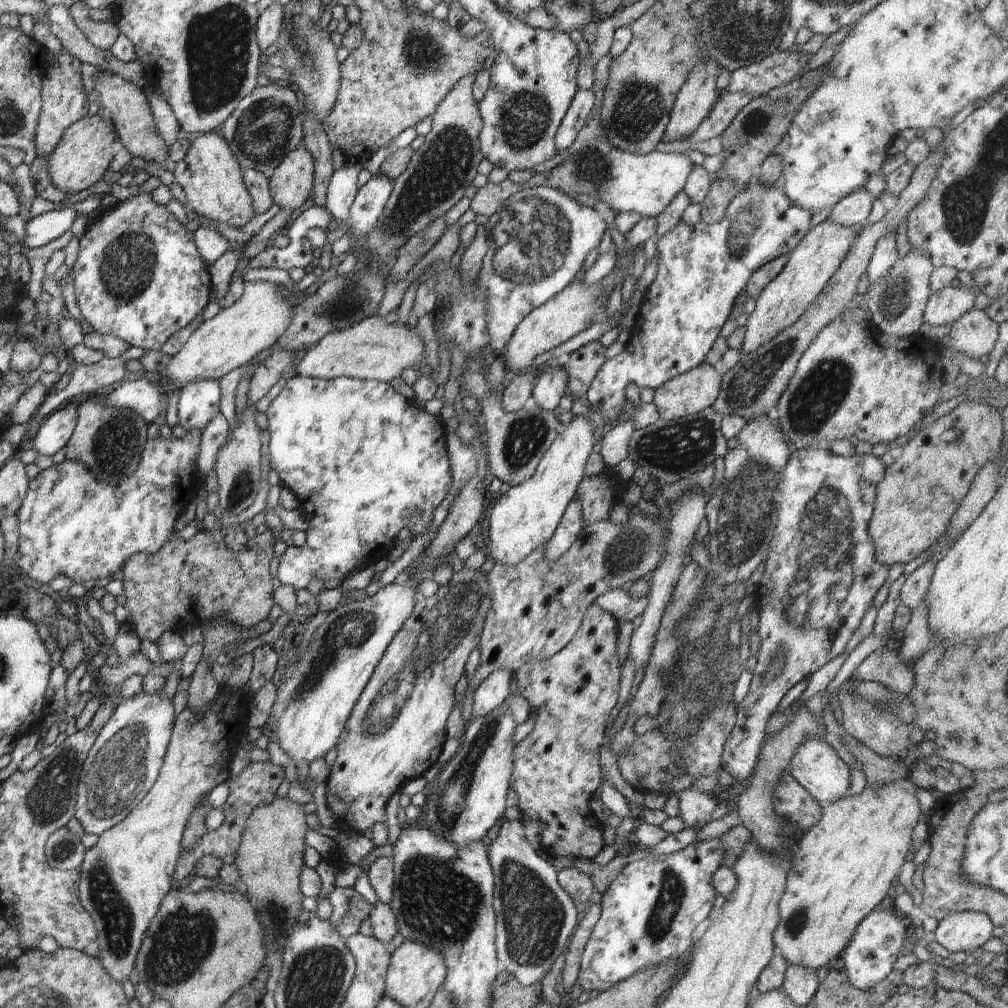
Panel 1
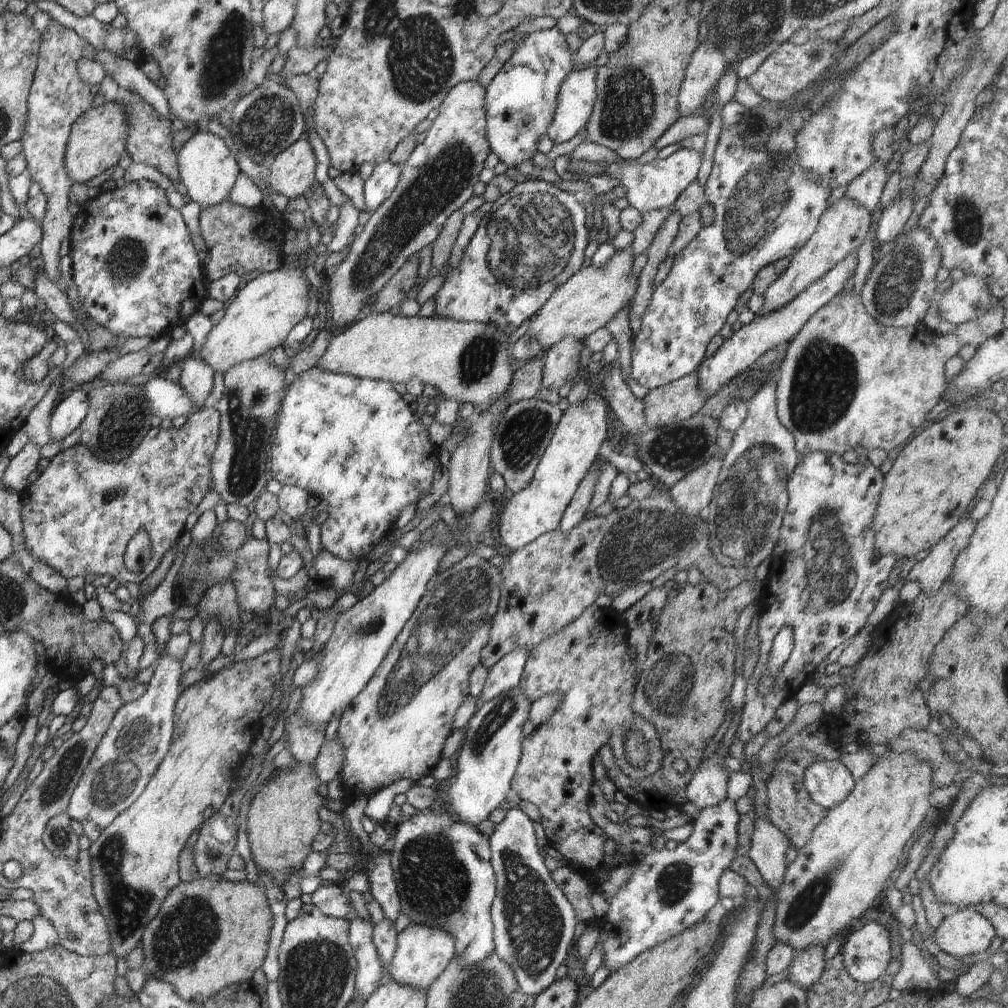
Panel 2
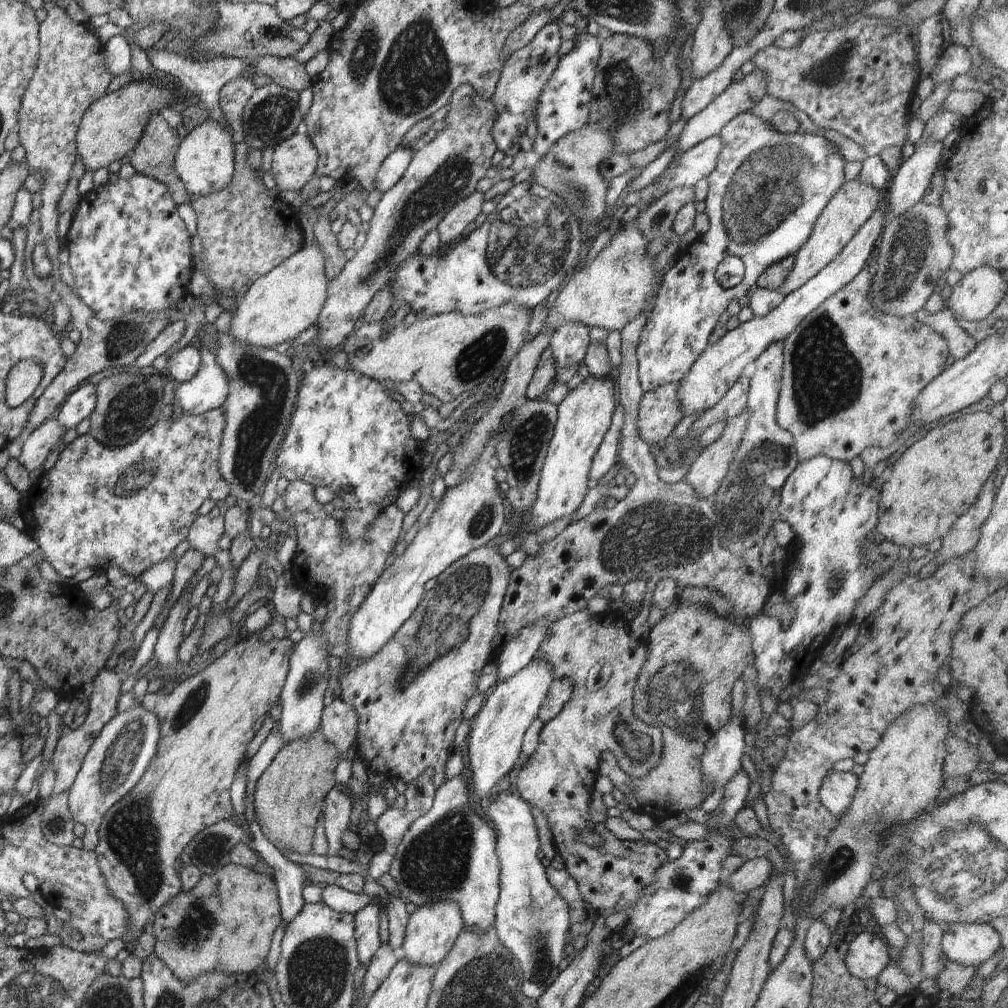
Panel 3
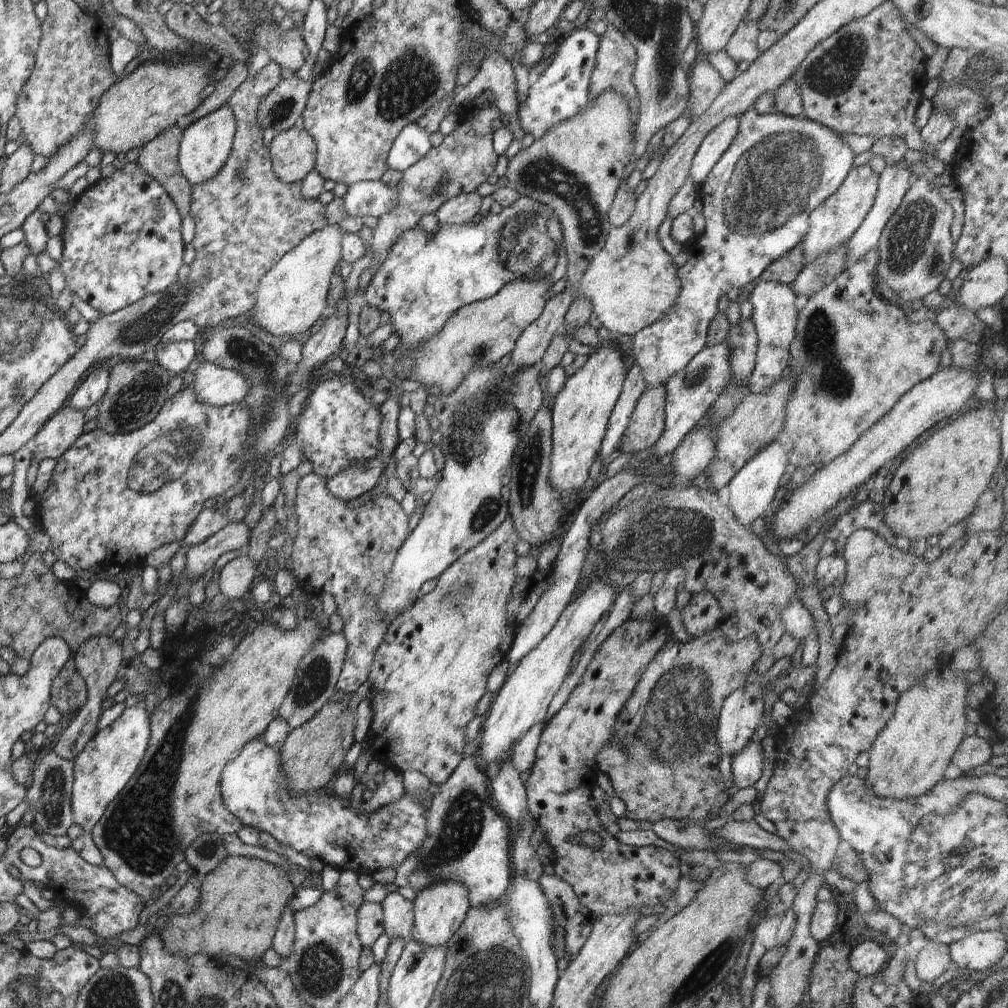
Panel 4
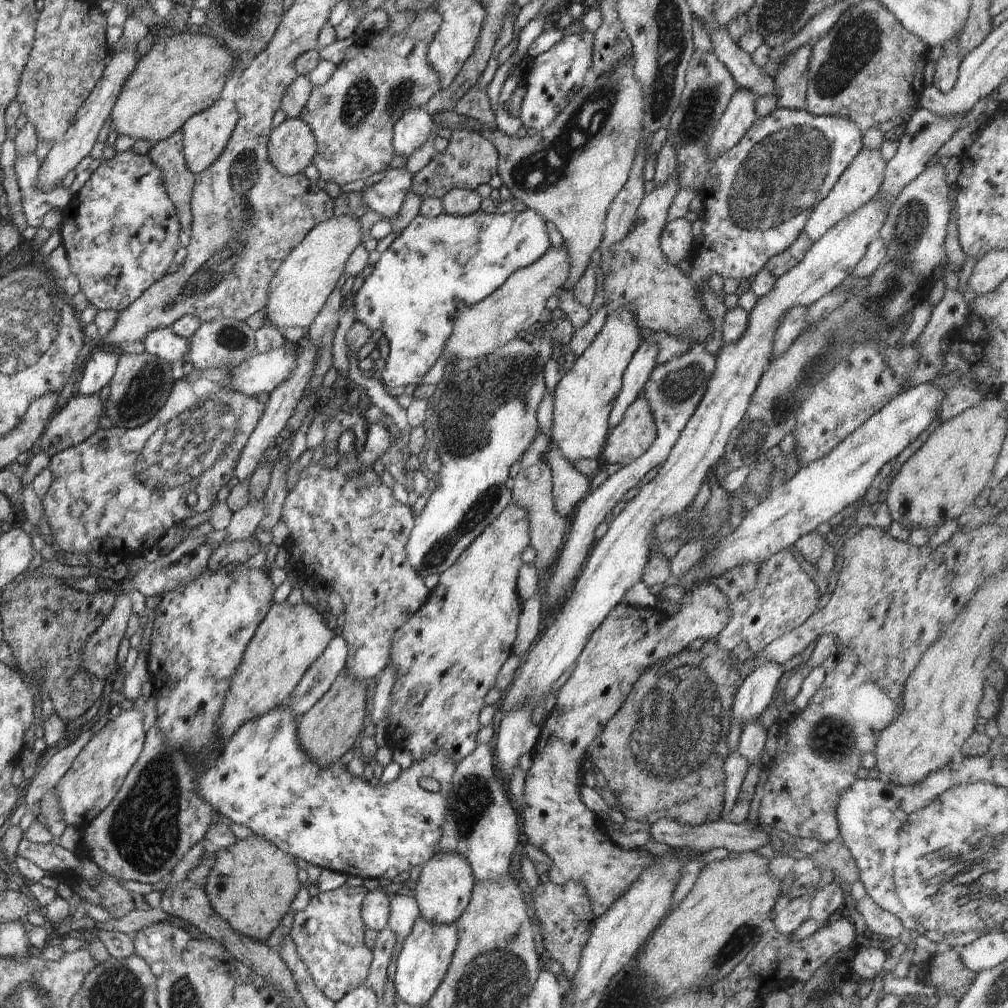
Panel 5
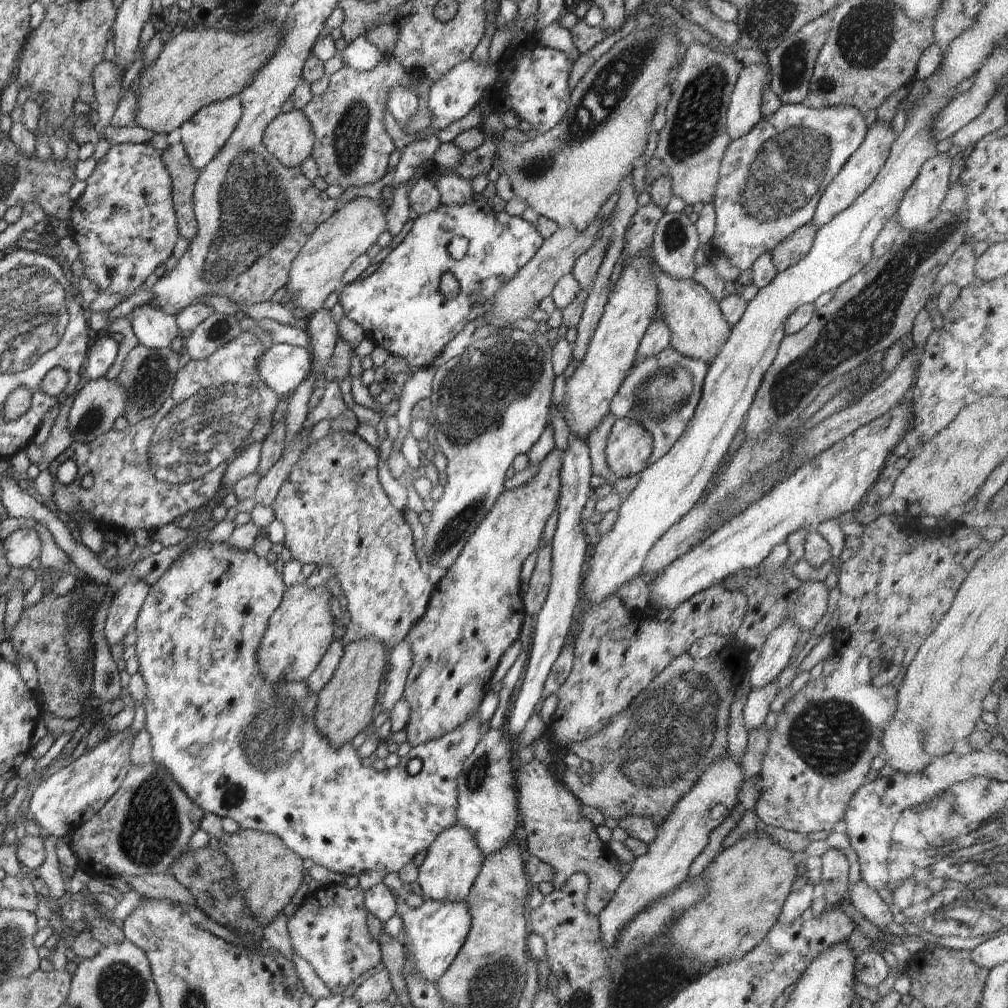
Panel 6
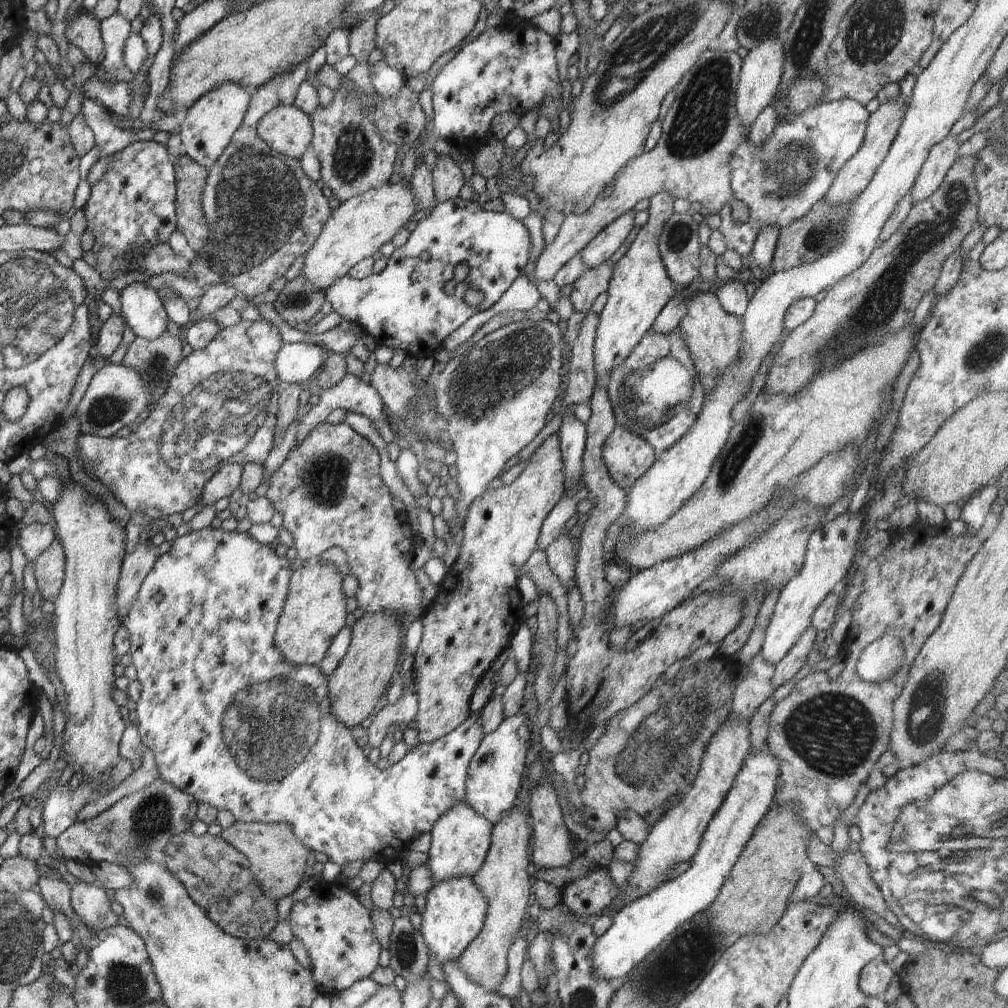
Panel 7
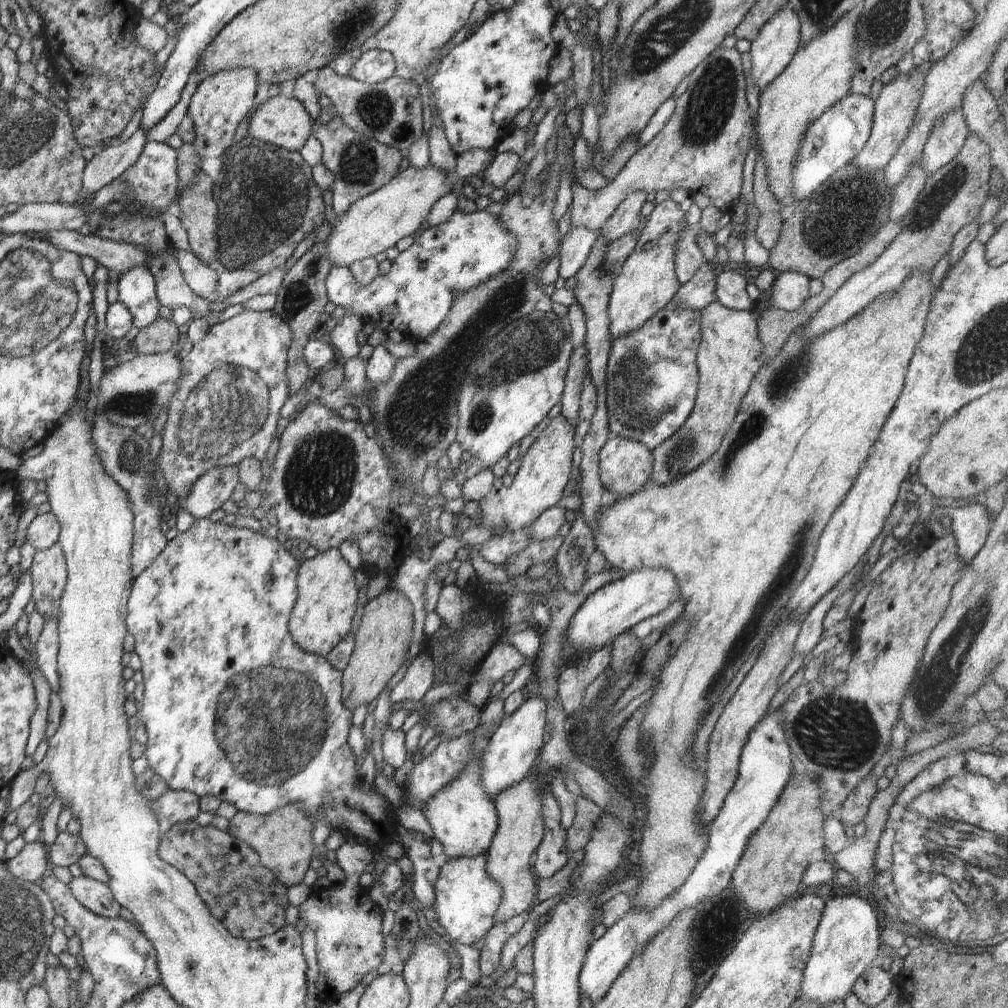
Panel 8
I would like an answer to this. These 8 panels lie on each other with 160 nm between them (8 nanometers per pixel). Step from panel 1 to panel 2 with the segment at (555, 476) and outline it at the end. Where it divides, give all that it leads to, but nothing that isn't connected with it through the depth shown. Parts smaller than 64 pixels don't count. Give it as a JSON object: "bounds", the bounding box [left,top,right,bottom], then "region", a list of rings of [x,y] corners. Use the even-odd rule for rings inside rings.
{"bounds":[500,389,609,551],"region":[[[591,389],[585,400],[569,404],[536,467],[532,482],[523,491],[514,493],[500,516],[500,542],[517,551],[539,536],[559,528],[566,508],[570,504],[578,484],[594,461],[608,437],[609,405],[600,391]]]}

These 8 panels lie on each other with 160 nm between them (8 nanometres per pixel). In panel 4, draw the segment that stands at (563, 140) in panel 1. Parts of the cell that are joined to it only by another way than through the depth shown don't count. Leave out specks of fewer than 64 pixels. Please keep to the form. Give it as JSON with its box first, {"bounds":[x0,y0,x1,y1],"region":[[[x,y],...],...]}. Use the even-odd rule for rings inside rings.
{"bounds":[517,28,600,140],"region":[[[574,28],[559,45],[548,68],[535,84],[529,86],[526,101],[517,106],[519,125],[525,134],[532,134],[535,140],[539,139],[559,122],[576,116],[589,103],[589,84],[599,40],[600,37],[588,28]]]}

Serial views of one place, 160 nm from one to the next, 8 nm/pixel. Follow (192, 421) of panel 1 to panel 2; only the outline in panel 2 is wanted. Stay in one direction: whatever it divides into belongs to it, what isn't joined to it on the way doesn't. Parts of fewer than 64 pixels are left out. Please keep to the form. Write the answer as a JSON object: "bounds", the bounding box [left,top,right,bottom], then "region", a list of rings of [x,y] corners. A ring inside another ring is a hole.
{"bounds":[179,356,213,412],"region":[[[188,356],[181,362],[179,385],[191,396],[193,412],[212,404],[213,368],[200,357]]]}

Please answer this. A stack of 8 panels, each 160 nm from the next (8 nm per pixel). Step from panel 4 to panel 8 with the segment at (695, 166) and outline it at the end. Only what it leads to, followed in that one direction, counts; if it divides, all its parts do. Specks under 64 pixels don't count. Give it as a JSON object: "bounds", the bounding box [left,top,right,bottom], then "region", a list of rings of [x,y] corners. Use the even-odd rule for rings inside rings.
{"bounds":[750,6,801,91],"region":[[[786,6],[777,10],[760,29],[759,36],[751,42],[750,54],[752,55],[752,77],[760,91],[773,81],[793,59],[799,49],[801,35],[800,17],[793,8]]]}

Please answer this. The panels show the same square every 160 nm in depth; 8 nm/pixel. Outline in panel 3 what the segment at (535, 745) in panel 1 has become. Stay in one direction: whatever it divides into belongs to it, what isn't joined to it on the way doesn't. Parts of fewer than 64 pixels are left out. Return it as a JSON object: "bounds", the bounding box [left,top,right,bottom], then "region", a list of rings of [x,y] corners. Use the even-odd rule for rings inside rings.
{"bounds":[508,610,670,918],"region":[[[587,610],[578,611],[552,622],[534,659],[546,659],[551,664],[554,679],[570,678],[574,684],[573,692],[556,717],[542,727],[539,743],[531,757],[522,767],[508,774],[510,781],[516,782],[520,796],[529,805],[539,808],[545,814],[555,849],[562,857],[565,869],[579,884],[582,898],[594,910],[593,916],[604,918],[634,906],[642,896],[643,890],[655,881],[656,870],[670,860],[664,849],[650,841],[616,838],[606,828],[605,823],[595,824],[595,831],[604,839],[602,846],[589,847],[578,840],[578,833],[592,825],[589,804],[598,774],[595,768],[598,767],[602,753],[614,750],[618,764],[624,764],[623,771],[629,777],[644,777],[661,761],[662,731],[630,716],[633,711],[633,690],[639,672],[648,658],[649,650],[646,639],[634,639],[630,636],[629,623],[620,610],[606,612],[603,615],[590,615]]]}

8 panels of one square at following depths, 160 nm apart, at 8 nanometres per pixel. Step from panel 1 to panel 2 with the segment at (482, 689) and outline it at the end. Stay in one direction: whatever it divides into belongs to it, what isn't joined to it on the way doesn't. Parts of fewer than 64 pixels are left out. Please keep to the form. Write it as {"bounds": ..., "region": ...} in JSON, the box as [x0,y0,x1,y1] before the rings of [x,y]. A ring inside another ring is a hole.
{"bounds":[479,648,529,703],"region":[[[516,648],[512,653],[503,656],[489,673],[479,698],[480,703],[492,700],[496,695],[506,692],[512,687],[518,687],[522,673],[528,660],[529,653],[526,649]]]}

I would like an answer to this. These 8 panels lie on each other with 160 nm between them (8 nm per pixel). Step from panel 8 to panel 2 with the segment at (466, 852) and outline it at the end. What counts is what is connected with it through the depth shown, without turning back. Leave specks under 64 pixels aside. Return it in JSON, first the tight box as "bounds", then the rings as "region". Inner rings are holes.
{"bounds":[388,923,456,992],"region":[[[410,923],[397,934],[397,947],[388,979],[394,979],[399,985],[408,985],[427,992],[429,986],[442,974],[454,955],[456,955],[455,940],[448,931]]]}

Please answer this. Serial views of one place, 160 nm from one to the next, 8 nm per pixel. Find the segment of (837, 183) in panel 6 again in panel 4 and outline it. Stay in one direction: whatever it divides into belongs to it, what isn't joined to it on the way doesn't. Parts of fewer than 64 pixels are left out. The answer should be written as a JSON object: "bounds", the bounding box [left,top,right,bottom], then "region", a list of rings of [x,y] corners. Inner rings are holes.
{"bounds":[801,166,879,264],"region":[[[853,166],[844,182],[820,206],[817,206],[809,216],[808,232],[801,240],[803,253],[807,264],[815,261],[816,257],[825,255],[829,250],[837,249],[842,243],[846,244],[858,230],[867,212],[872,208],[879,183],[879,174],[871,166]]]}

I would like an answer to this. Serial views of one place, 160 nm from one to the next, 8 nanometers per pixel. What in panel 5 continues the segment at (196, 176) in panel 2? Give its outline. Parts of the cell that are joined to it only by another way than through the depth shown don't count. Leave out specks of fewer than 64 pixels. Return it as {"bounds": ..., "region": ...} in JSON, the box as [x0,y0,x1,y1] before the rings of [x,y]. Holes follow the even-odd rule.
{"bounds":[181,98,239,174],"region":[[[220,98],[210,108],[191,116],[181,128],[183,132],[183,155],[187,167],[195,174],[206,170],[226,148],[234,127],[237,125],[239,112],[235,102]]]}

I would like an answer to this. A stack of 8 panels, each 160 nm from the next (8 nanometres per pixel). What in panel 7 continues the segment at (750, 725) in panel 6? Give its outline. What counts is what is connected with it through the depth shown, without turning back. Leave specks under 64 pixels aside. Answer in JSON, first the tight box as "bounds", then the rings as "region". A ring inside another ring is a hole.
{"bounds":[773,627,816,688],"region":[[[808,627],[801,634],[798,642],[790,647],[788,654],[774,665],[775,673],[773,676],[773,683],[775,688],[792,680],[792,678],[798,674],[800,668],[806,664],[808,653],[816,646],[816,631],[814,627]]]}

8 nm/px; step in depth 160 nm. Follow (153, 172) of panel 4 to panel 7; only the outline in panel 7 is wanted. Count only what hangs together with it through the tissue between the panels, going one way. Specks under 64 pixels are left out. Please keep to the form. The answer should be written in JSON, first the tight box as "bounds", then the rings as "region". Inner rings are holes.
{"bounds":[173,154,209,254],"region":[[[186,154],[178,157],[173,167],[177,186],[177,230],[184,234],[190,248],[198,254],[209,237],[209,226],[201,203],[201,194],[209,171]]]}

